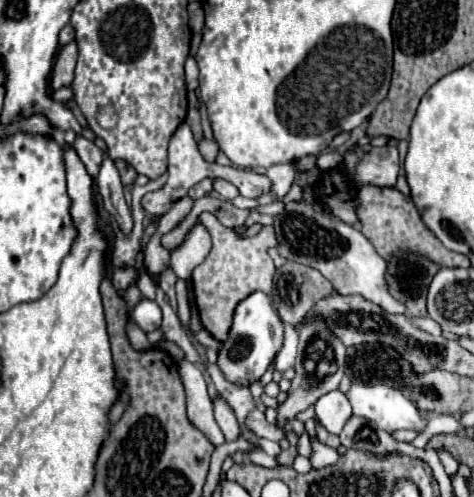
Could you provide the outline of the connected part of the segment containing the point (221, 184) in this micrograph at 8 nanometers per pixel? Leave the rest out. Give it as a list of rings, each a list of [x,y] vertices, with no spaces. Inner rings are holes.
[[[213,178],[213,190],[217,190],[227,200],[231,200],[231,198],[235,198],[239,194],[239,190],[231,182],[221,180],[221,178]]]

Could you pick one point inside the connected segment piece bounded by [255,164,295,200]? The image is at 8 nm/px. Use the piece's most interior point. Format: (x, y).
(281, 175)

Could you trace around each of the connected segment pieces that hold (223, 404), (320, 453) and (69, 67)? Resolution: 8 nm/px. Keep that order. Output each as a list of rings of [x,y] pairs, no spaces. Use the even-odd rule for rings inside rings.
[[[217,394],[213,398],[213,410],[215,410],[215,422],[219,424],[221,432],[225,434],[225,440],[231,442],[231,440],[237,440],[239,438],[239,422],[237,422],[237,416],[233,412],[233,408],[227,404],[227,400]]]
[[[311,442],[311,446],[313,446],[313,456],[311,456],[313,468],[325,468],[325,466],[331,466],[333,462],[337,462],[339,452],[335,448],[329,448],[321,442]]]
[[[71,42],[61,48],[55,66],[53,66],[53,78],[51,78],[51,88],[57,90],[61,86],[67,86],[73,82],[73,70],[77,62],[77,44]]]

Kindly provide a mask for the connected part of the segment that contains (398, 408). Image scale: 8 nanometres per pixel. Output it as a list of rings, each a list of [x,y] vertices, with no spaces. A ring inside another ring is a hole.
[[[353,384],[351,390],[347,392],[347,398],[353,406],[353,414],[375,422],[385,432],[395,432],[395,430],[425,432],[427,428],[427,416],[419,412],[401,394],[401,390],[393,386]]]

